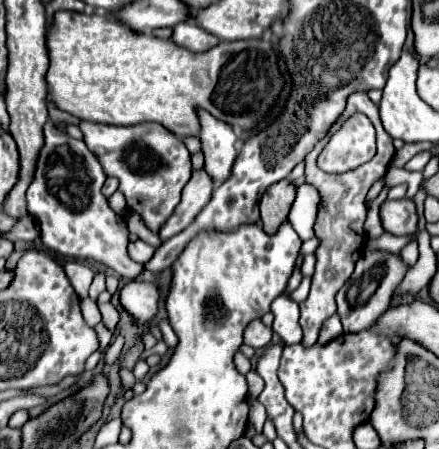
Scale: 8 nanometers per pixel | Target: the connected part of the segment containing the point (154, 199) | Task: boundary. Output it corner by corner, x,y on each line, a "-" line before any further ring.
81,120
79,128
85,144
97,156
105,174
119,178
119,190
125,194
127,206
139,212
145,224
157,232
181,202
181,190
191,178
191,156
183,140
157,122
109,126

